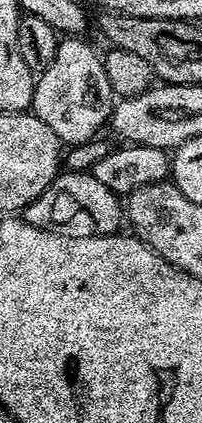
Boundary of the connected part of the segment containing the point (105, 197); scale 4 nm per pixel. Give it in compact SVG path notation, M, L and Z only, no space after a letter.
M63 171L45 187L40 197L21 210L21 216L33 227L64 233L67 237L100 237L120 232L119 224L125 221L125 205L120 194L109 191L109 187L104 187L89 171Z

